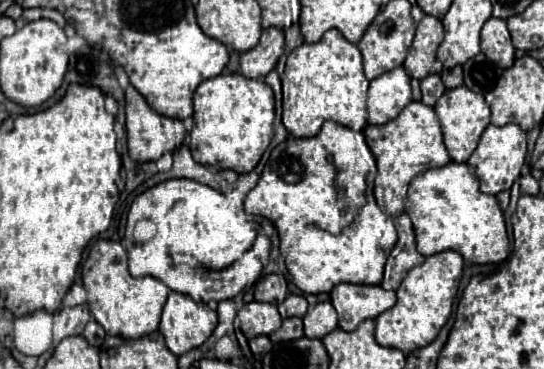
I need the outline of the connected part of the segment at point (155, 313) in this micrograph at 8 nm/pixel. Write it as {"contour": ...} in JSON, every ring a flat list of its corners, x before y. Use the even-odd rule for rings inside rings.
{"contour":[[98,240,91,246,88,258,82,266,82,280,86,288,87,305,94,320,104,326,106,334,126,340,138,340,158,330,160,314,166,304,170,288,152,276,134,278,128,272,126,250,112,240]]}

